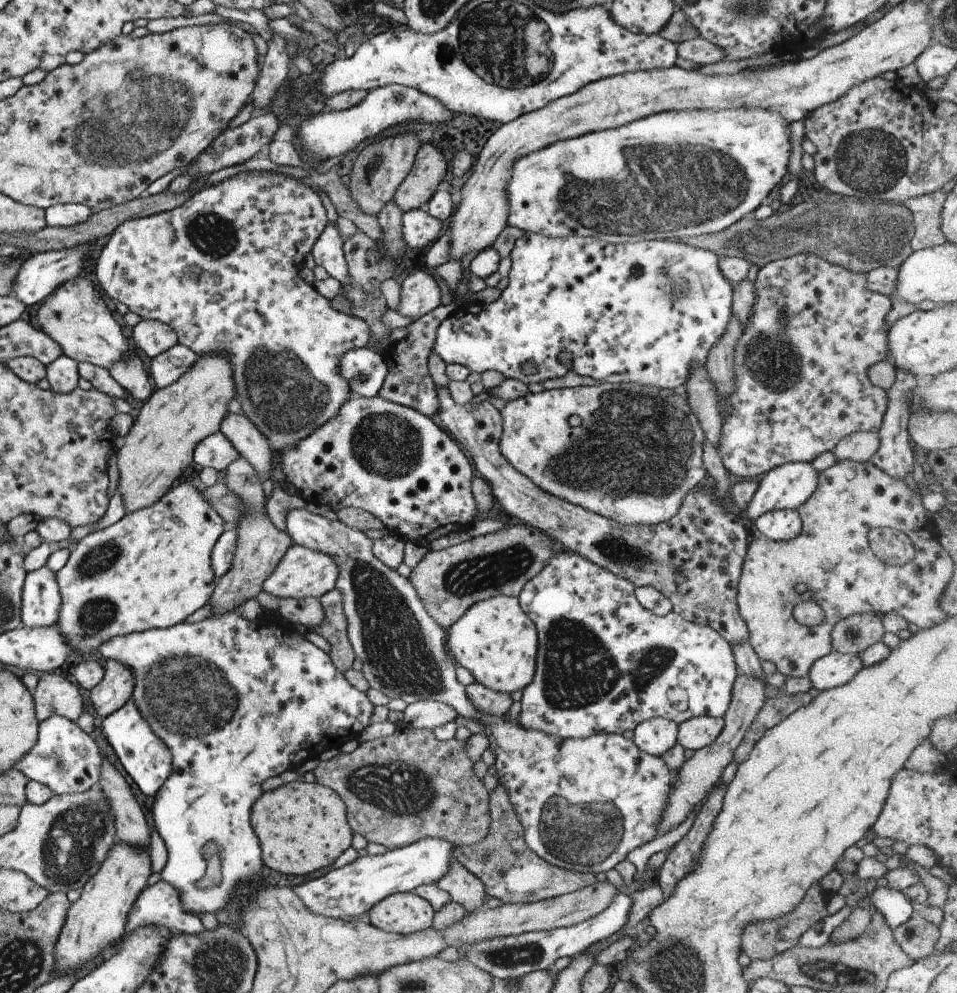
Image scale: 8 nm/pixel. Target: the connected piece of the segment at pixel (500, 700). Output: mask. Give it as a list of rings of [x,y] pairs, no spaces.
[[[478,682],[465,686],[466,694],[470,696],[470,702],[478,712],[488,714],[488,716],[504,716],[510,710],[513,700],[506,692],[494,692]]]

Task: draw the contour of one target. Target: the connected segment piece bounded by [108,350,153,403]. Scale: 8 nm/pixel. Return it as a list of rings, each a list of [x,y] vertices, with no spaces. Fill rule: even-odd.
[[[133,351],[128,357],[122,358],[114,366],[108,368],[112,378],[120,384],[124,391],[130,392],[130,396],[138,402],[145,402],[153,394],[148,371],[144,369],[141,358]]]

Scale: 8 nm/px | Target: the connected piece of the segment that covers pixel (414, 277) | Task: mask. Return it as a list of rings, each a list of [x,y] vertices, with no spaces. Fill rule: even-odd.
[[[427,272],[410,274],[400,286],[400,305],[397,312],[404,318],[419,320],[441,304],[438,284]]]

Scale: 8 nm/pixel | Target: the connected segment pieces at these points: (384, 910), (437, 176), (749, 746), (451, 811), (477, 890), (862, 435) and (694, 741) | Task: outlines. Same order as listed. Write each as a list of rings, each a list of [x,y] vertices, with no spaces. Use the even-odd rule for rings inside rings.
[[[414,891],[383,898],[368,911],[368,920],[386,933],[408,936],[433,926],[435,910]]]
[[[422,143],[414,165],[397,189],[393,202],[403,214],[424,208],[437,192],[438,184],[444,181],[446,170],[447,163],[440,150]]]
[[[809,693],[784,694],[782,696],[768,695],[762,710],[760,710],[754,722],[746,731],[742,742],[738,745],[734,754],[734,762],[738,765],[742,764],[750,756],[756,742],[764,736],[770,727],[776,726],[799,708],[810,704],[812,699]]]
[[[396,726],[395,731],[386,738],[377,738],[370,742],[359,743],[352,752],[341,752],[327,761],[320,761],[320,764],[313,770],[316,783],[330,787],[342,798],[347,810],[347,821],[354,832],[358,832],[368,840],[386,846],[388,850],[410,846],[422,838],[439,838],[447,840],[454,846],[462,847],[480,842],[489,832],[489,791],[484,786],[484,781],[475,775],[474,763],[468,758],[466,752],[467,742],[460,742],[456,737],[447,741],[440,741],[432,730],[412,728],[412,726]]]
[[[452,860],[448,872],[438,880],[437,885],[468,914],[485,906],[487,898],[483,882],[461,862]]]
[[[856,432],[842,438],[831,451],[837,461],[853,461],[866,463],[877,454],[879,435],[877,432]]]
[[[701,716],[678,725],[677,742],[685,749],[700,750],[710,746],[724,728],[723,717]]]

